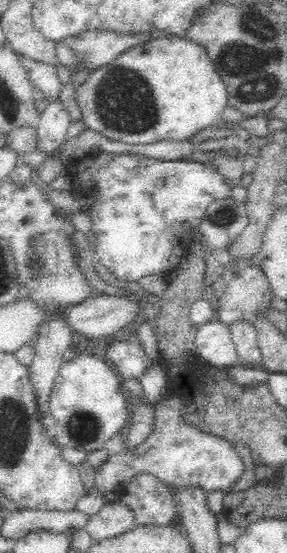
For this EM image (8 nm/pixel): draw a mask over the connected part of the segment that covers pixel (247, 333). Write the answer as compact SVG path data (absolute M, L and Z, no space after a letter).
M248 323L230 325L231 339L237 353L237 364L247 367L262 367L262 352L257 342L256 329Z

